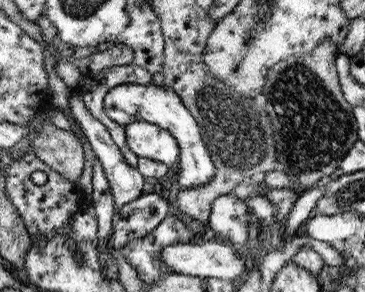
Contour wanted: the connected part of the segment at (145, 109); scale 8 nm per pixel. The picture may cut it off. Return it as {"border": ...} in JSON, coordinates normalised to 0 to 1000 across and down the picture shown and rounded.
{"border":[[[348,284],[318,295],[288,329],[288,370],[304,408],[321,411],[337,435],[373,411],[395,411],[447,435],[482,476],[493,507],[488,541],[488,630],[501,644],[534,644],[581,613],[589,565],[556,486],[545,428],[496,349],[496,332],[463,291],[408,284],[378,291]]]}

